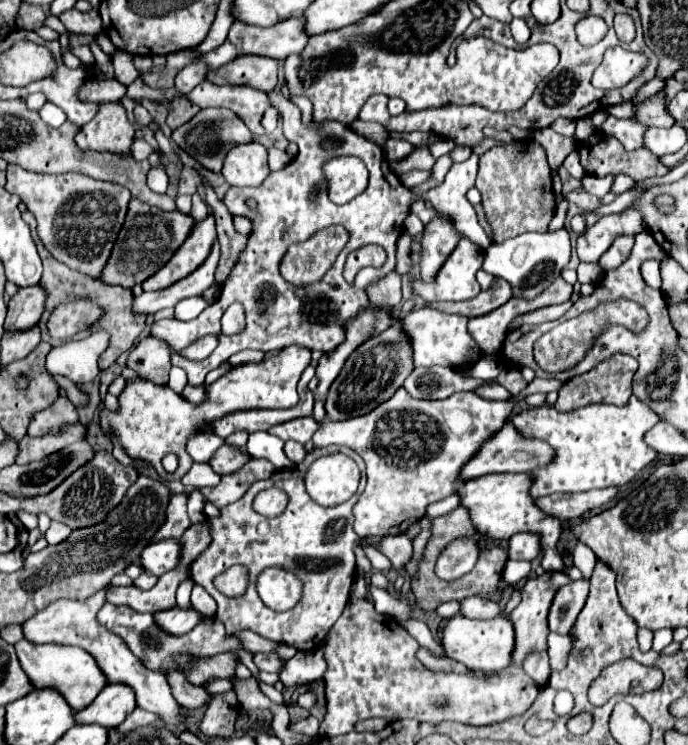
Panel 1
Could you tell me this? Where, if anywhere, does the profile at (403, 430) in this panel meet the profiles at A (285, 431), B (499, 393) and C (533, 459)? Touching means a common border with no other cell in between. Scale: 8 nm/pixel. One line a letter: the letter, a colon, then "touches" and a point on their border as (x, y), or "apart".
A: touches (314, 433)
B: touches (488, 399)
C: touches (478, 448)

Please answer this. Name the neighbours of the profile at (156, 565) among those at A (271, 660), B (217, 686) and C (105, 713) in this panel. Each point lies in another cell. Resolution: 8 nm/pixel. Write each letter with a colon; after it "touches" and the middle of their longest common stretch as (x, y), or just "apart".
A: apart
B: apart
C: apart

